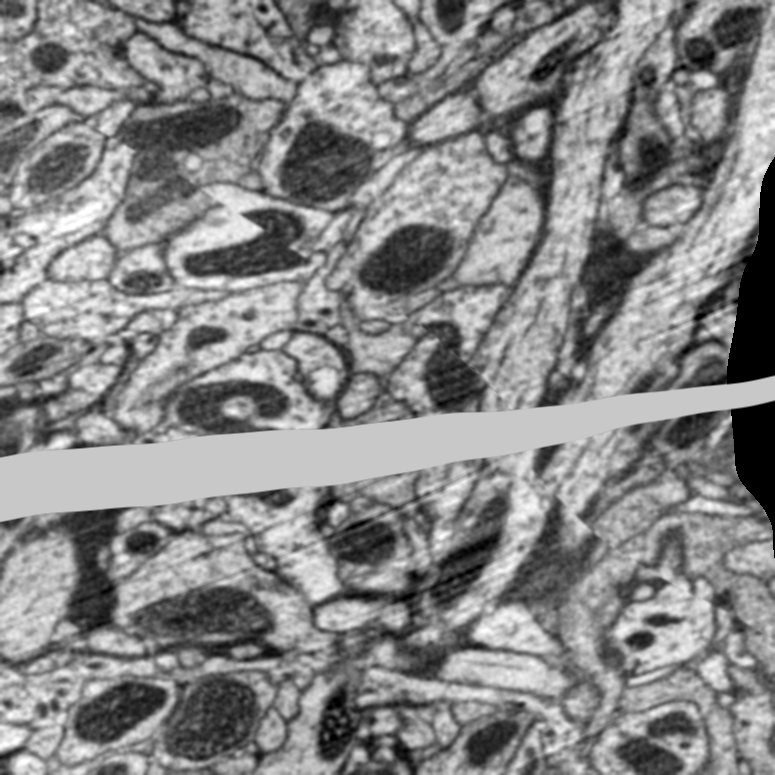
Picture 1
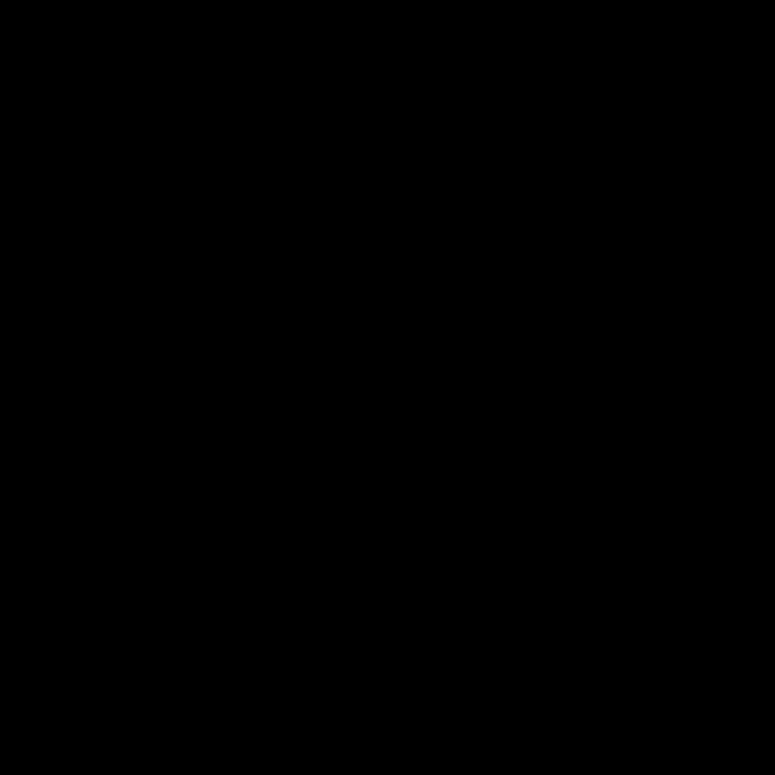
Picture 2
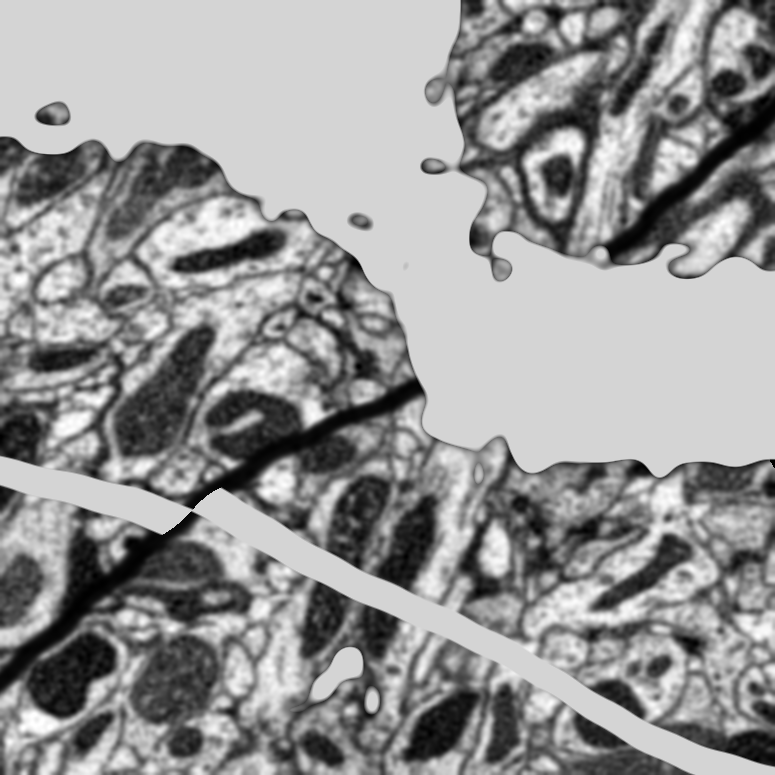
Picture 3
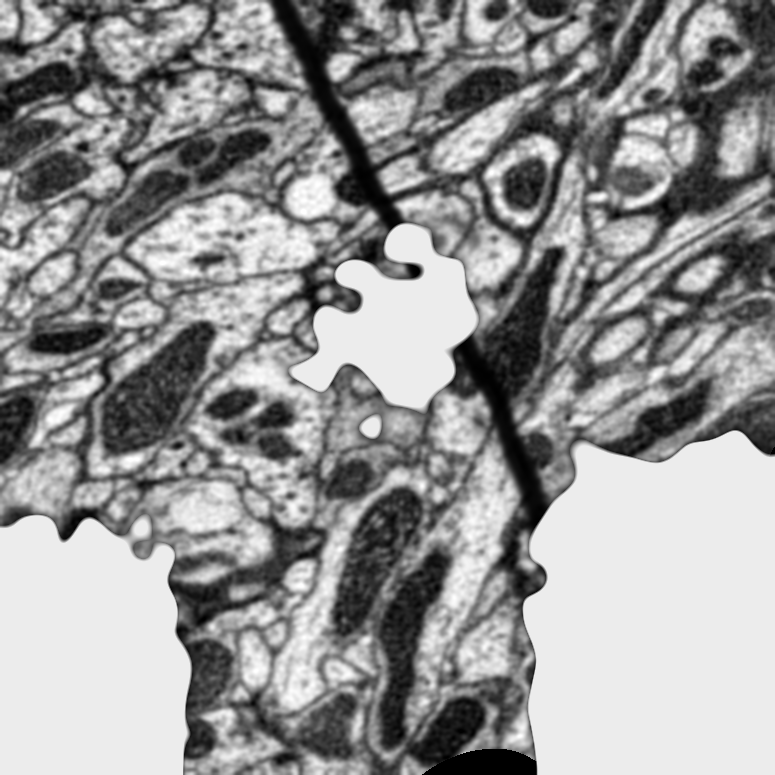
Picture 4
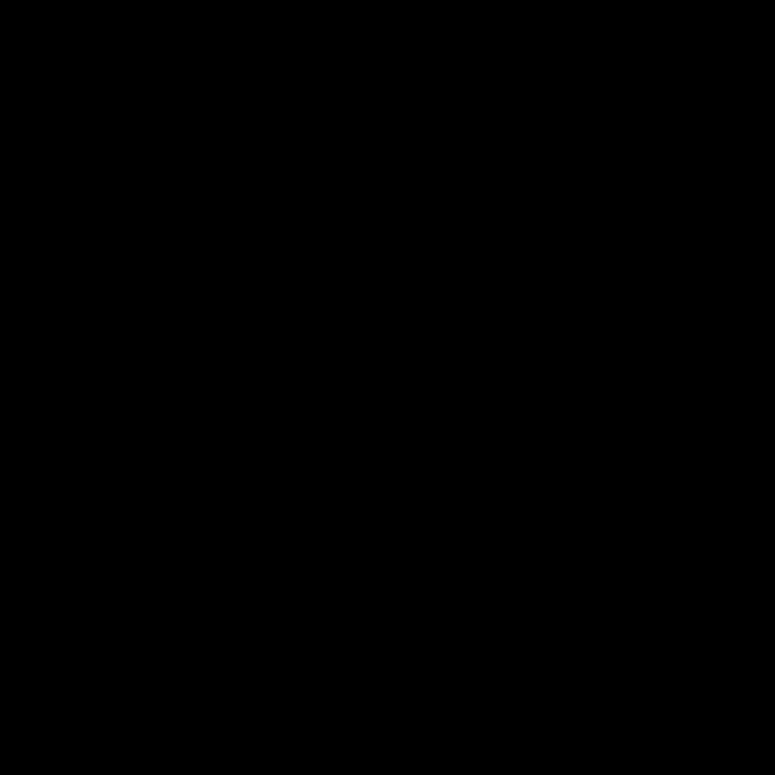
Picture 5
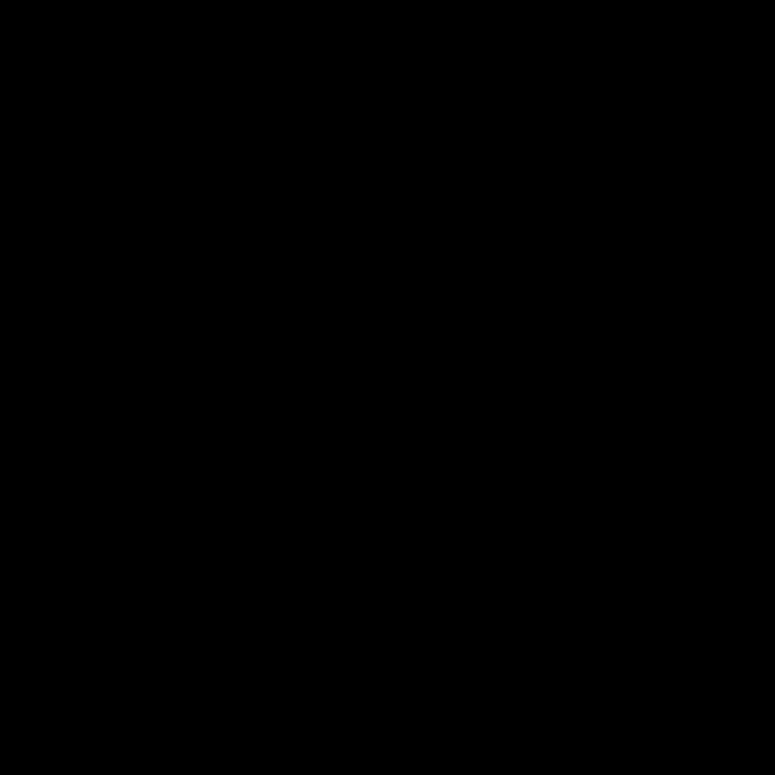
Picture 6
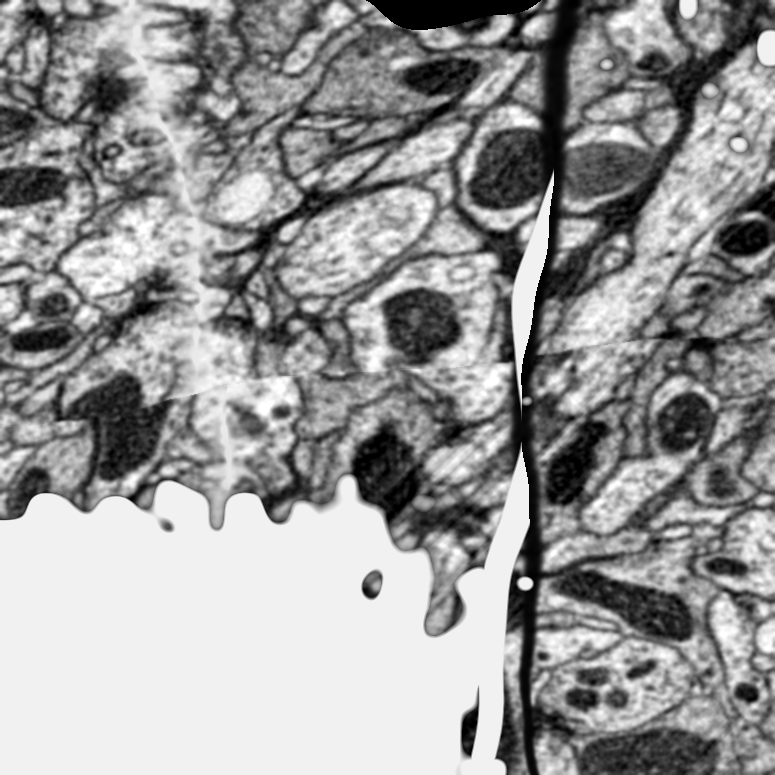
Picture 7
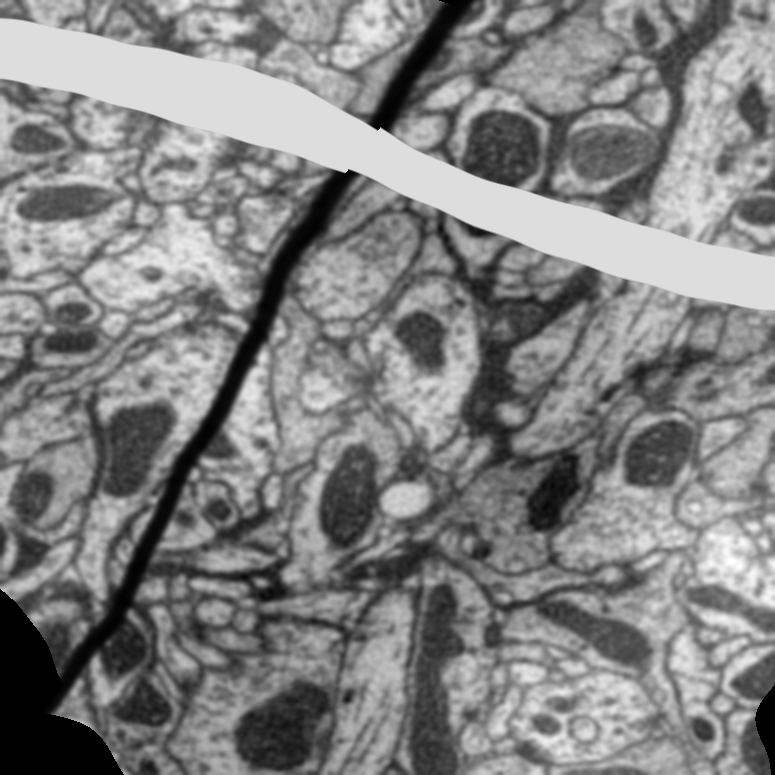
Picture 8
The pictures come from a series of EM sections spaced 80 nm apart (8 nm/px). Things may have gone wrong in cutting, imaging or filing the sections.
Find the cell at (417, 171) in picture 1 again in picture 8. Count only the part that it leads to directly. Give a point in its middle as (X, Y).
(347, 278)

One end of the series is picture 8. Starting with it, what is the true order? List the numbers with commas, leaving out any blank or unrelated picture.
8, 7, 4, 3, 1

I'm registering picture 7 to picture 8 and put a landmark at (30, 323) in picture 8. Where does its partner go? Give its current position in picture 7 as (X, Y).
(3, 317)

